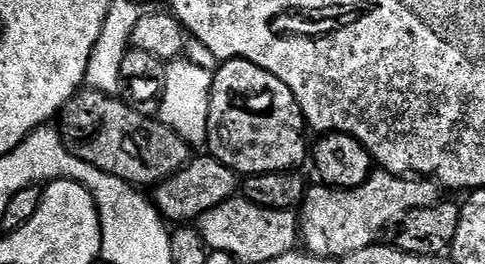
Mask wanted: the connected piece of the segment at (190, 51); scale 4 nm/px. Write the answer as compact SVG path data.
M195 41L187 45L186 56L197 66L181 66L183 63L175 60L166 67L166 91L162 97L160 121L171 126L191 147L198 148L208 142L212 134L210 97L218 61L208 48Z

